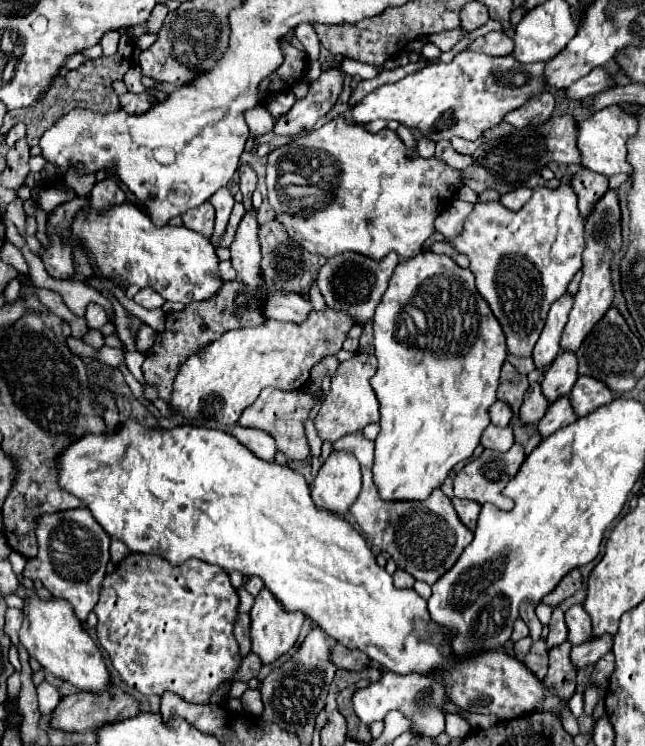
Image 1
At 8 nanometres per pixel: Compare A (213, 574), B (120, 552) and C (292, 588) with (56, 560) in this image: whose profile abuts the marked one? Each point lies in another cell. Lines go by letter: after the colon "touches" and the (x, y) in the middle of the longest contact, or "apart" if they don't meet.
A: touches (99, 592)
B: touches (108, 549)
C: touches (97, 521)

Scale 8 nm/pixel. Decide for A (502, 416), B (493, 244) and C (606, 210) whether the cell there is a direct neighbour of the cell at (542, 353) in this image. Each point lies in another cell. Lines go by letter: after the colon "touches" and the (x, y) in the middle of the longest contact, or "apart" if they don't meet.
A: apart
B: touches (545, 323)
C: touches (566, 322)

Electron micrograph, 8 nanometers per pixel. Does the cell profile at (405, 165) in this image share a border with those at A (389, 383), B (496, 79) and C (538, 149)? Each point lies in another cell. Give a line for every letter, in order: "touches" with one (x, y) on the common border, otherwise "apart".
A: touches (411, 258)
B: touches (354, 122)
C: touches (461, 178)

